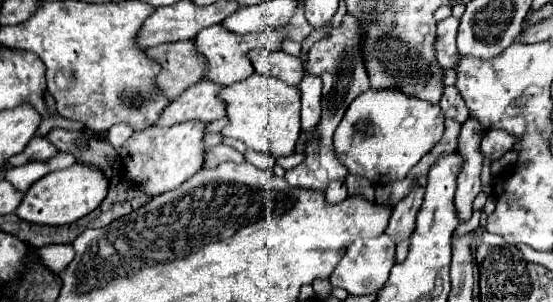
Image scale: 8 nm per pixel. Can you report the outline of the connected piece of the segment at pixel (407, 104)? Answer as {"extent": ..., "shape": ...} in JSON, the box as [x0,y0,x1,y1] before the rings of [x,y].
{"extent":[333,89,445,186],"shape":[[[367,89],[365,93],[355,97],[343,121],[339,123],[333,137],[335,153],[349,173],[363,177],[375,186],[389,184],[395,180],[404,179],[419,163],[419,159],[433,149],[433,145],[443,135],[443,119],[445,115],[439,105],[421,101],[417,97],[409,97],[407,93],[401,93],[401,89]]]}

